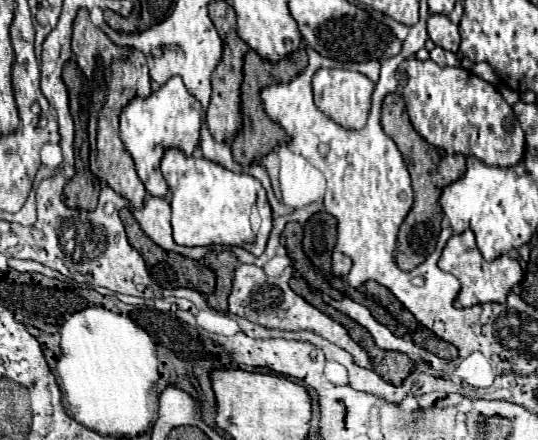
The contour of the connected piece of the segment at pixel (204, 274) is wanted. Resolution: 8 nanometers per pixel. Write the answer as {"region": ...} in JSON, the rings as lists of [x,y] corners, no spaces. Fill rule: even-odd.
{"region":[[[123,208],[123,210],[119,212],[119,218],[123,220],[123,226],[125,226],[125,230],[127,230],[127,238],[129,238],[131,246],[143,256],[151,278],[153,278],[159,286],[163,286],[163,288],[191,288],[208,295],[214,292],[216,286],[215,274],[211,273],[213,271],[206,267],[203,262],[187,260],[187,258],[183,258],[181,254],[177,254],[177,252],[167,252],[167,250],[159,248],[159,246],[139,228],[139,224],[137,224],[137,220],[131,216],[129,208]]]}

